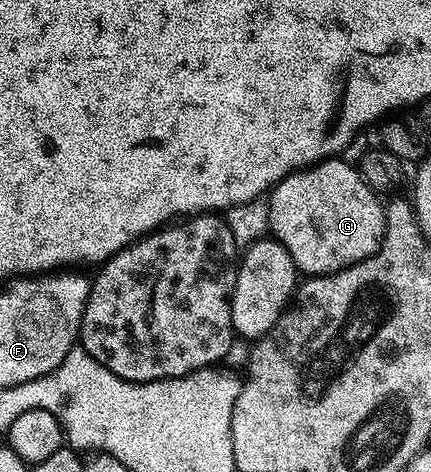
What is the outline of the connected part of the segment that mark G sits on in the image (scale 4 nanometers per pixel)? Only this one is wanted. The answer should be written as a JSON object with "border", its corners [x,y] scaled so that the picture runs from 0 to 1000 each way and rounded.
{"border":[[[763,333],[703,362],[682,362],[619,413],[631,504],[661,523],[691,576],[717,587],[773,583],[780,574],[842,555],[884,525],[893,500],[893,441],[886,424],[875,424],[882,419],[847,390],[835,360],[796,339],[791,333]]]}

